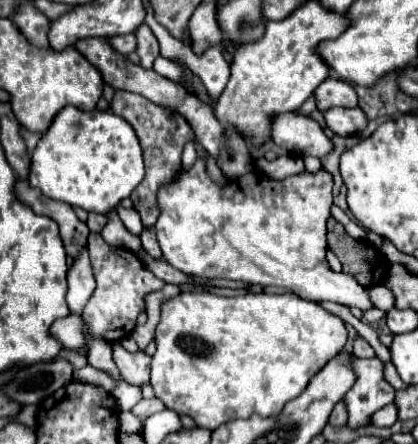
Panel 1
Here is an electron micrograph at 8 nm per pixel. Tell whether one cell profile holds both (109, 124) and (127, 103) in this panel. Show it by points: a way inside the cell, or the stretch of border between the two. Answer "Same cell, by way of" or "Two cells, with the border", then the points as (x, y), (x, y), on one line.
Two cells, with the border (110, 110), (116, 116), (126, 120), (134, 128), (134, 132), (136, 132), (143, 150), (143, 163), (145, 166)

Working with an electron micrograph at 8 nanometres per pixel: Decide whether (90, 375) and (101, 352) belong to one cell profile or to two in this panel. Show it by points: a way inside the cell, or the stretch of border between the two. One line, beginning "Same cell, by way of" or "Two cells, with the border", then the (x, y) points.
Two cells, with the border (88, 365), (93, 366), (98, 370), (107, 372), (111, 377), (116, 378)

